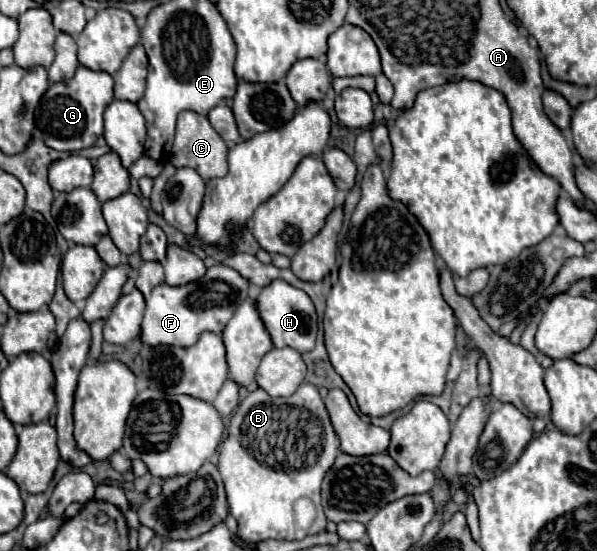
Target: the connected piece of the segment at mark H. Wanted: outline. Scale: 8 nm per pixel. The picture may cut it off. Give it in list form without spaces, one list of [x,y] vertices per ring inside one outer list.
[[[272,281],[270,285],[262,287],[262,291],[258,293],[256,301],[256,309],[260,313],[260,319],[264,321],[264,327],[268,329],[268,335],[272,337],[274,347],[292,347],[300,353],[310,351],[314,347],[316,341],[316,331],[318,331],[318,319],[316,319],[316,311],[314,311],[314,303],[310,301],[310,297],[292,287],[286,281]]]

